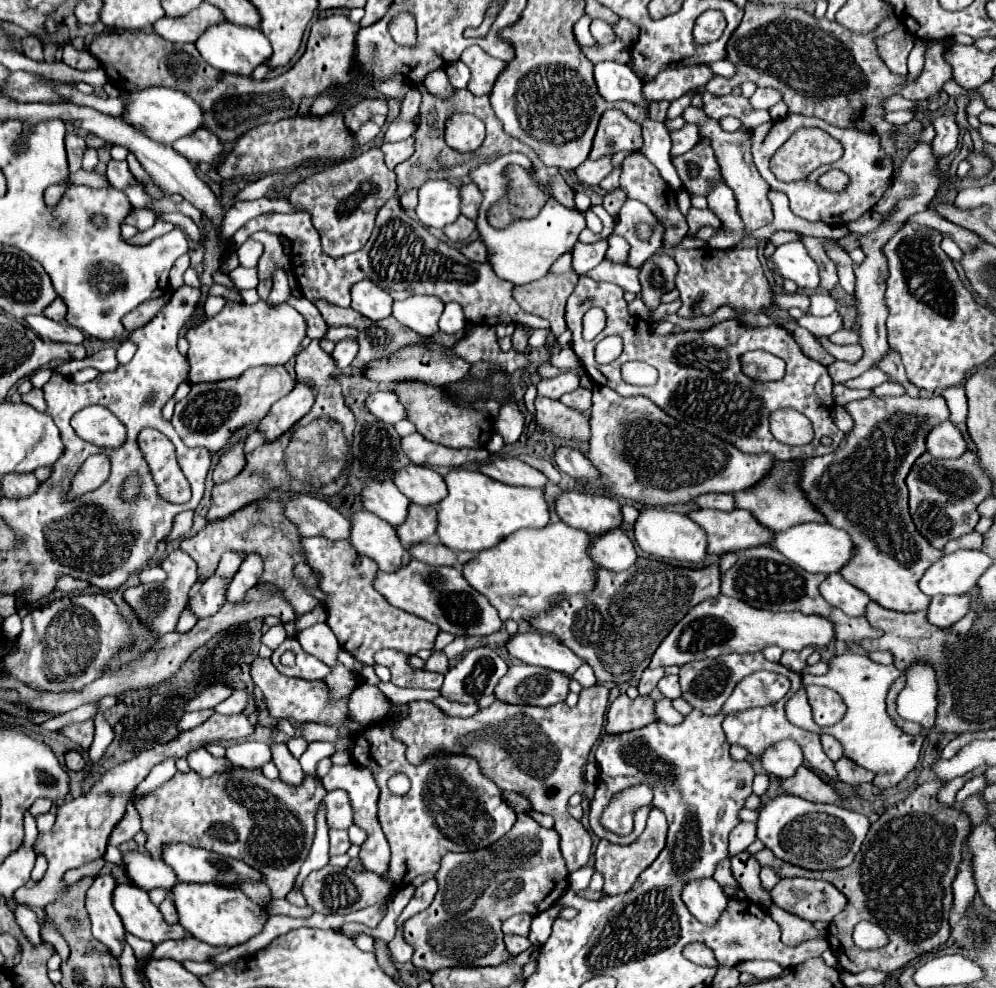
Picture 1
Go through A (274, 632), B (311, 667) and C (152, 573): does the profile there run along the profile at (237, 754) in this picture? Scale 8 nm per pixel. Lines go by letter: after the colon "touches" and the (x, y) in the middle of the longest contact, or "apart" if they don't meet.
A: apart
B: apart
C: apart

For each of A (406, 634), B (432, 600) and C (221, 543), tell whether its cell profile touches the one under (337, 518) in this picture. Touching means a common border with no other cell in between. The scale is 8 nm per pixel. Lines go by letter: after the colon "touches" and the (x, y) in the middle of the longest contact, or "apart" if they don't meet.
A: touches (324, 536)
B: apart
C: touches (289, 520)

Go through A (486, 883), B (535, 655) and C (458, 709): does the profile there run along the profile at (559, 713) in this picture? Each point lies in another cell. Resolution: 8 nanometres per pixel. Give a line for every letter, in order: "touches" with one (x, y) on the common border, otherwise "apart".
A: touches (560, 850)
B: apart
C: touches (449, 714)

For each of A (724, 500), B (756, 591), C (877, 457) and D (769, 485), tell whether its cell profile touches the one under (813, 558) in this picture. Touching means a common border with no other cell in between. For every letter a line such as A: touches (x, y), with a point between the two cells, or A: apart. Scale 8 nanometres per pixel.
A: apart
B: touches (794, 562)
C: touches (849, 538)
D: touches (797, 523)

